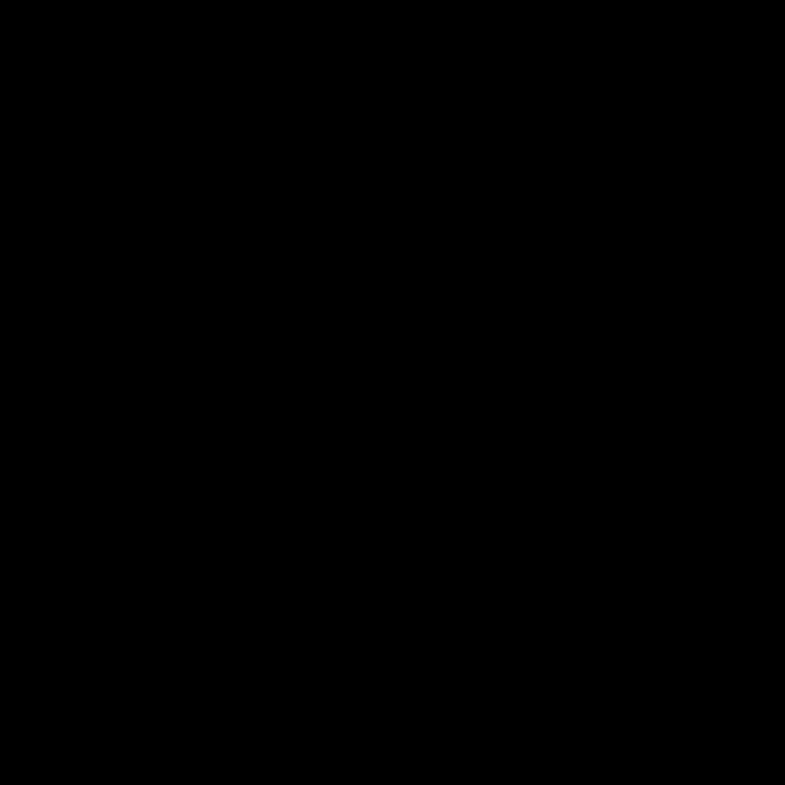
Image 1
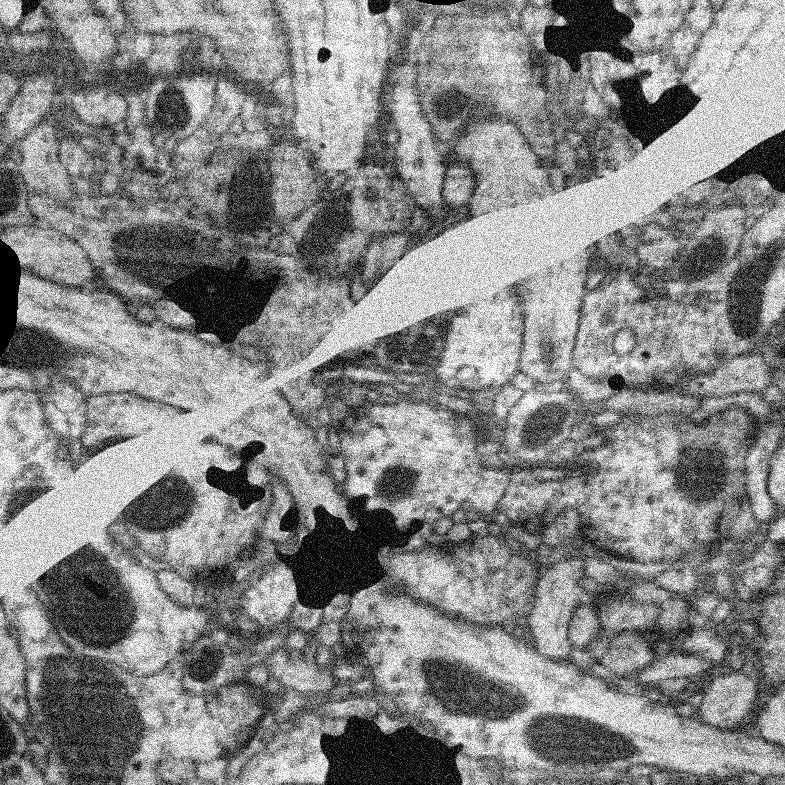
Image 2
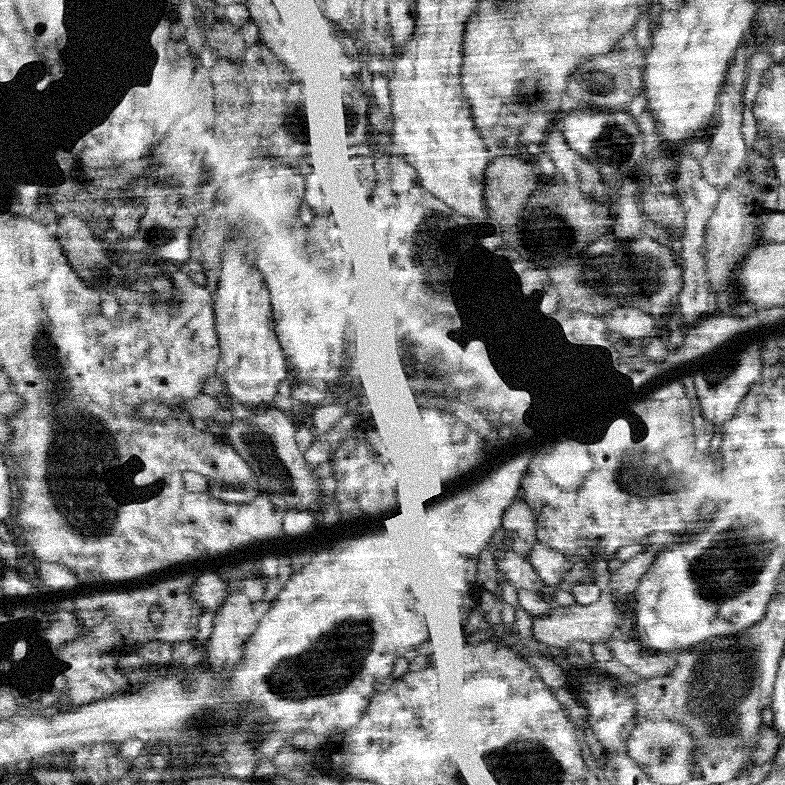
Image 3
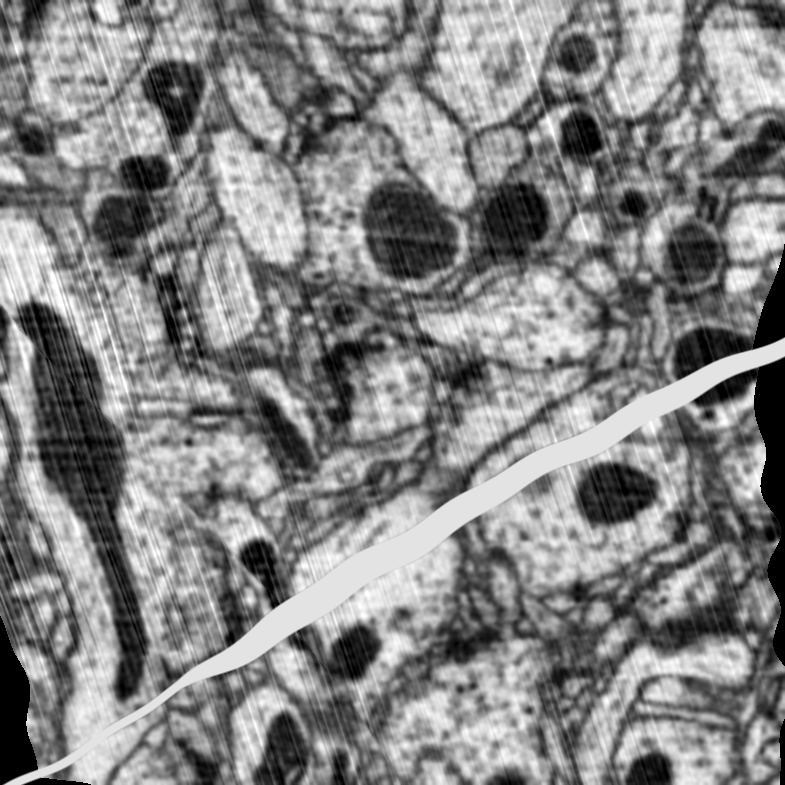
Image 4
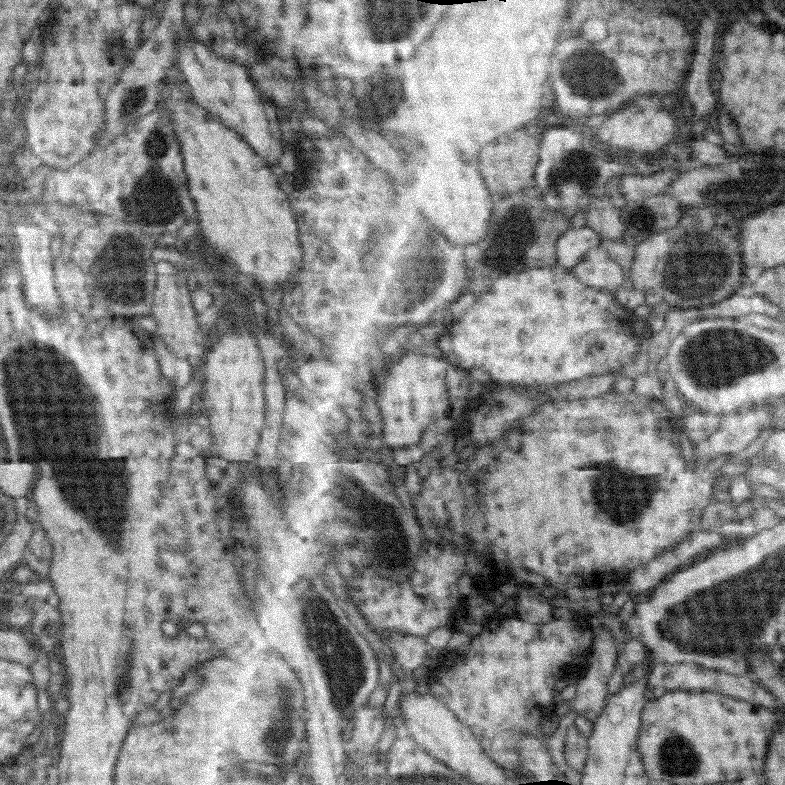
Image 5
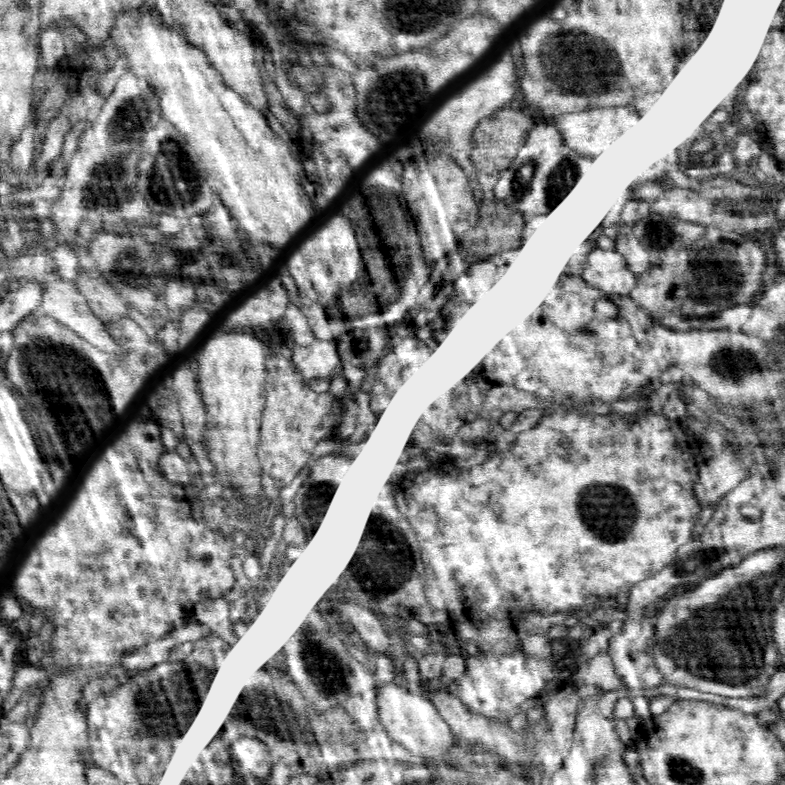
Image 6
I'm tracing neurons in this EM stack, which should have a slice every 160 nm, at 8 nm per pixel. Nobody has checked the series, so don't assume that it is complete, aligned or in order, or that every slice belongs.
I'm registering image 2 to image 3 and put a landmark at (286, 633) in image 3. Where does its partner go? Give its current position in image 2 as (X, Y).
(491, 653)

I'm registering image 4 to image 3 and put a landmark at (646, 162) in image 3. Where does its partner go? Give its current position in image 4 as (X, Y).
(612, 133)

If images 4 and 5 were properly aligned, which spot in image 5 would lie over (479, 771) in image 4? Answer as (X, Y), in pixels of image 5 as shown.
(497, 754)

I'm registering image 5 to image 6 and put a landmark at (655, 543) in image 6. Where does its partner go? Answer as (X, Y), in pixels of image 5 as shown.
(660, 523)

